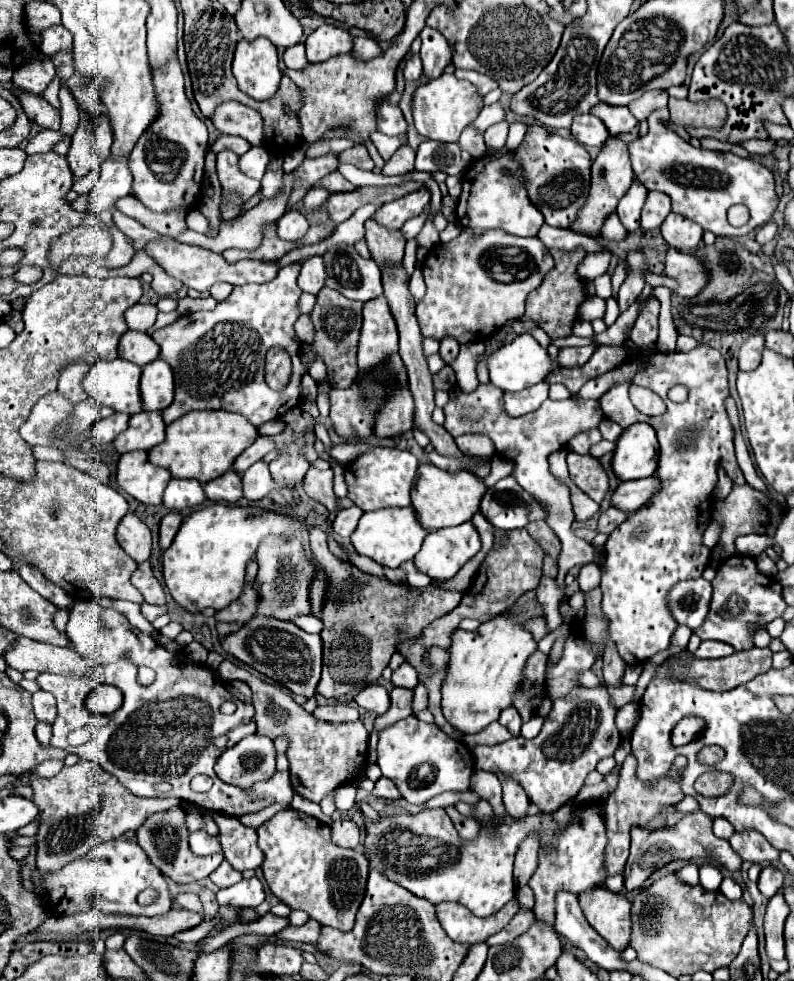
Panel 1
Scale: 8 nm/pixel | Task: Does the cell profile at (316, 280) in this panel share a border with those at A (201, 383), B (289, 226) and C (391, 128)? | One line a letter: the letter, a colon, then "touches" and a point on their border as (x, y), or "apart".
A: touches (297, 279)
B: apart
C: apart

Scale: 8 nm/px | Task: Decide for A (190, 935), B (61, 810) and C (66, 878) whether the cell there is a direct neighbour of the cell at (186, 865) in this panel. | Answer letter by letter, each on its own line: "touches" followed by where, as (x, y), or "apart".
A: apart
B: touches (156, 812)
C: touches (148, 858)

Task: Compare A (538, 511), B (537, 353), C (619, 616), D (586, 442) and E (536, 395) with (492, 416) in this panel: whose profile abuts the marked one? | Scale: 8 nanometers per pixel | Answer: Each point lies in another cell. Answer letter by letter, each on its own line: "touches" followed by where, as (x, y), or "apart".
A: touches (531, 494)
B: touches (496, 386)
C: touches (601, 408)
D: touches (581, 433)
E: touches (520, 415)

